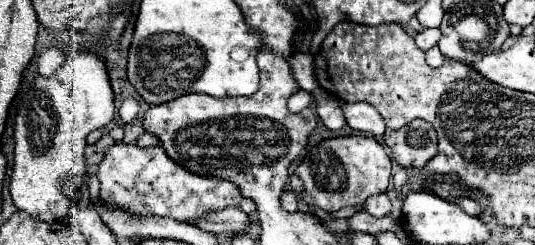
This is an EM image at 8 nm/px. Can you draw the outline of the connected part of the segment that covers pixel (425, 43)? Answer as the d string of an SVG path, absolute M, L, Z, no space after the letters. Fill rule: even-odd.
M426 28L426 30L418 32L416 38L414 38L414 42L420 50L430 50L432 46L438 44L438 40L440 40L440 30L438 28Z

